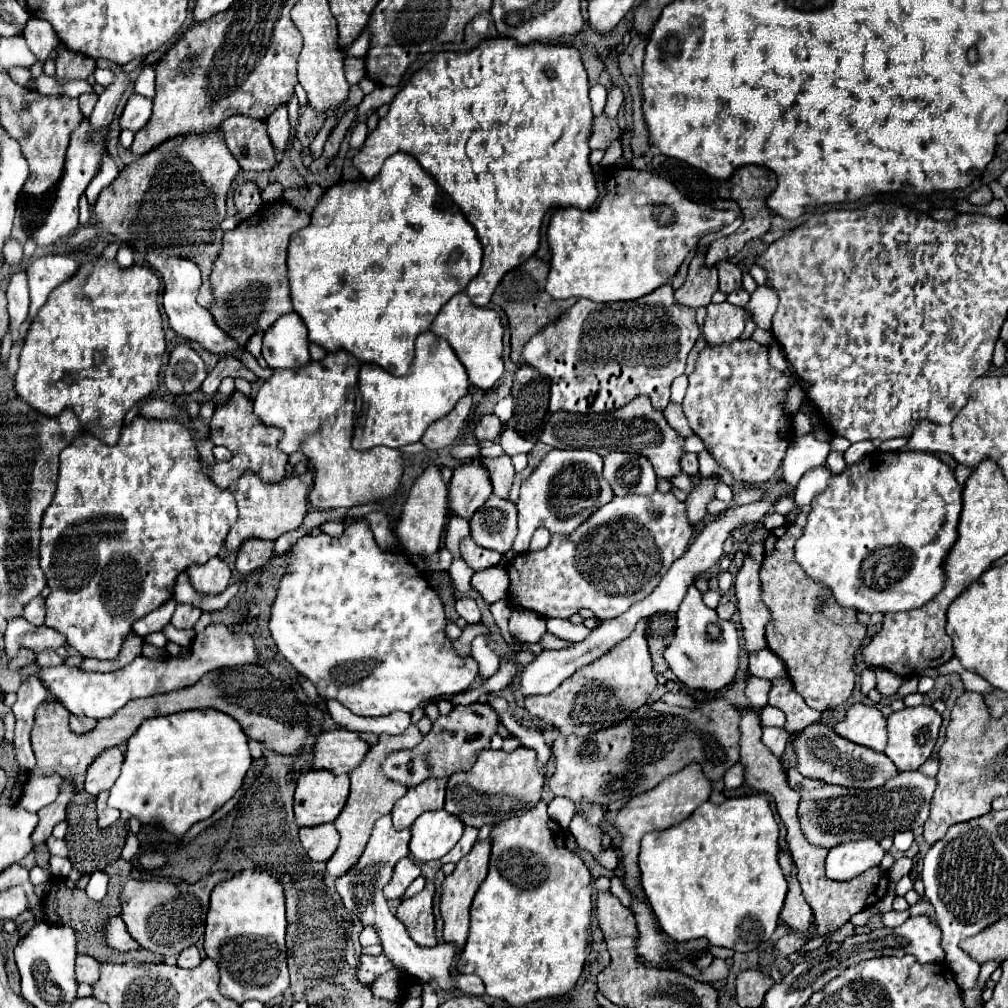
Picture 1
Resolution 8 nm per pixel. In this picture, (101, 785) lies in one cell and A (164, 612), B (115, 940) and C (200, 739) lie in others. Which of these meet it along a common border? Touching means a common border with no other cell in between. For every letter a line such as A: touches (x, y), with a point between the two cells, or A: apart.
A: apart
B: apart
C: touches (119, 773)

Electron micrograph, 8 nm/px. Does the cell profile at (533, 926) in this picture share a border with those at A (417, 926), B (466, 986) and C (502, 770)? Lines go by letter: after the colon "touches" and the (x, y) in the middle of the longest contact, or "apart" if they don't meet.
A: apart
B: touches (477, 976)
C: touches (507, 818)

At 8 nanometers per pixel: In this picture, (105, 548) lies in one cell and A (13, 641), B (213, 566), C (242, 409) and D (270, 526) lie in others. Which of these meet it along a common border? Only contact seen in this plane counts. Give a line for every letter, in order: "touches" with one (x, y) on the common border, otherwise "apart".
A: touches (59, 632)
B: touches (200, 563)
C: touches (215, 484)
D: touches (237, 515)

